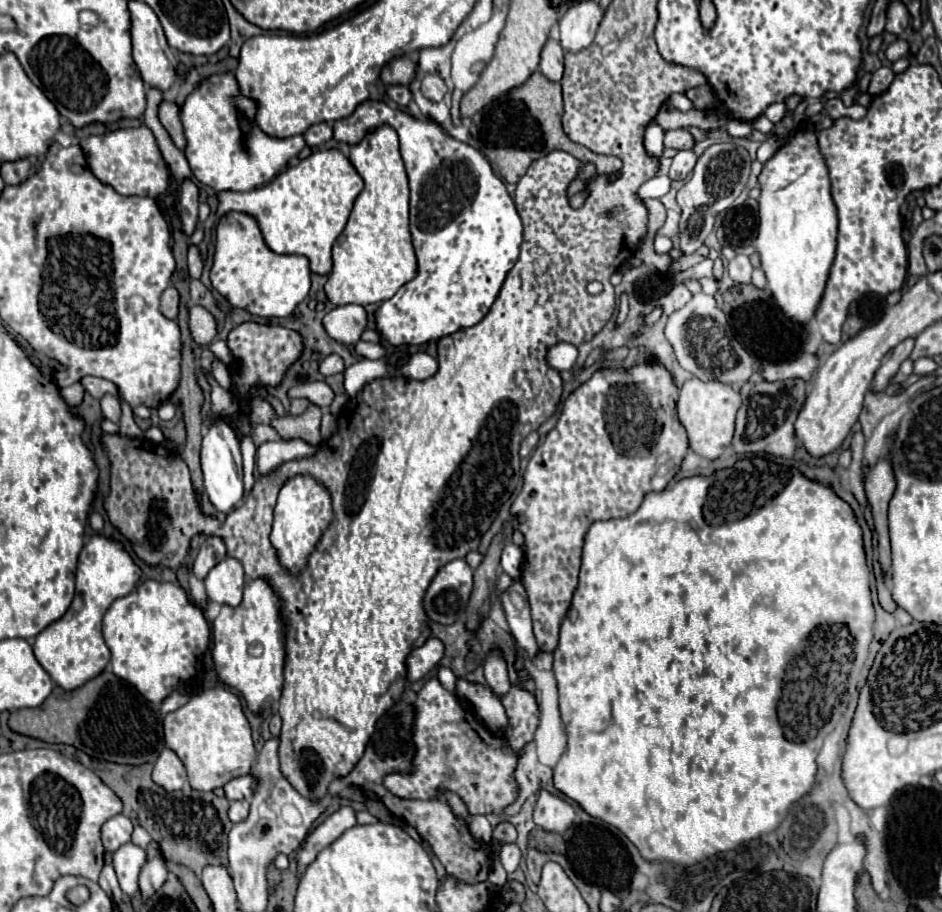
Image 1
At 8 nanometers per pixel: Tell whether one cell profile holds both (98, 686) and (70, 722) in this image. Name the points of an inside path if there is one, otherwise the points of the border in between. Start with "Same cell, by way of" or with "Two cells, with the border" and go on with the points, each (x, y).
Same cell, by way of (82, 704)

